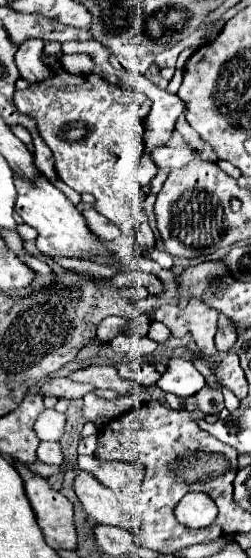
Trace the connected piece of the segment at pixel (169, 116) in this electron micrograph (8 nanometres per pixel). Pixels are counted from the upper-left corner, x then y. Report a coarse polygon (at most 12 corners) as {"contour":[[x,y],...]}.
{"contour":[[143,75],[129,87],[153,101],[145,119],[145,151],[165,145],[185,101],[155,87]]}

